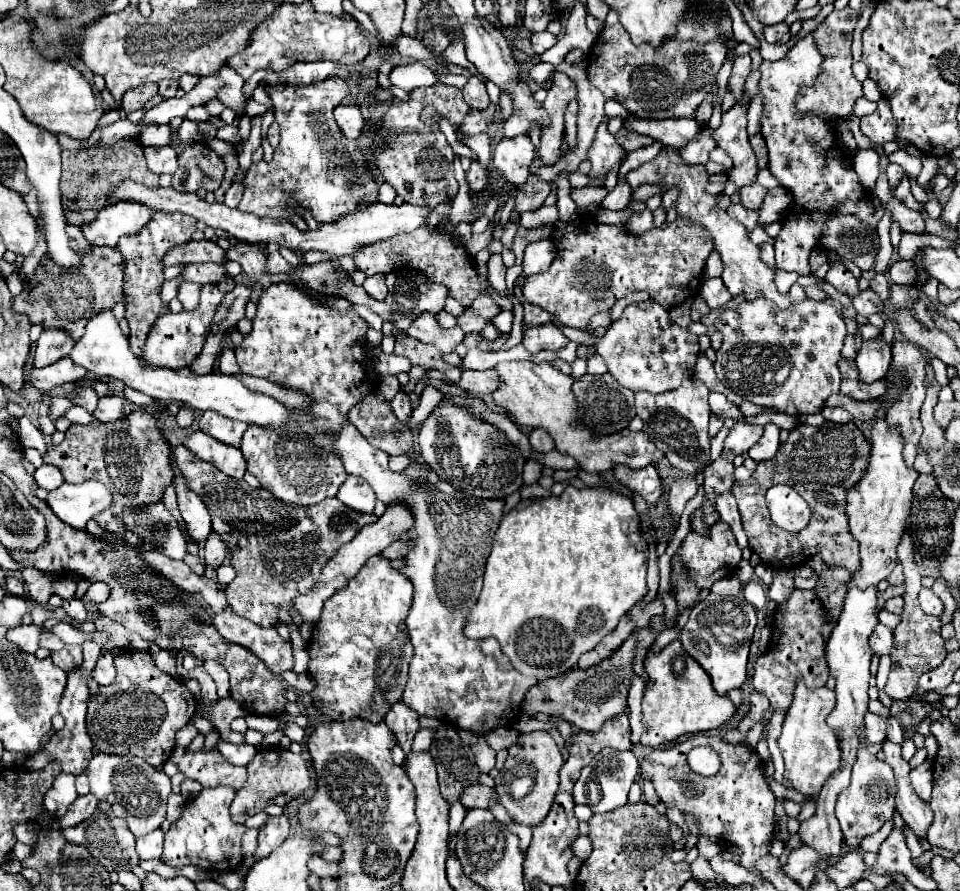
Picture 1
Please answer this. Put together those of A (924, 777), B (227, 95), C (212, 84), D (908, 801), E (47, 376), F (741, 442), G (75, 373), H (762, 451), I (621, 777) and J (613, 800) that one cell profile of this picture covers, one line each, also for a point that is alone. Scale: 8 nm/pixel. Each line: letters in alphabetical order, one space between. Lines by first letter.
A
B
C
D
E G
F
H
I J

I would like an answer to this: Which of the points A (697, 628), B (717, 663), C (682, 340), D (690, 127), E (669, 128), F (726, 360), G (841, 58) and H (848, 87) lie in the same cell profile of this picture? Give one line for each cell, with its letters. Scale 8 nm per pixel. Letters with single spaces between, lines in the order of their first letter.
A B
C
D E
F
G H

